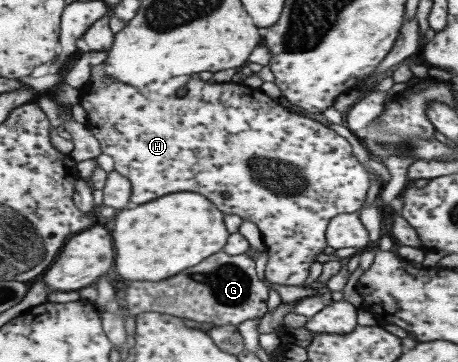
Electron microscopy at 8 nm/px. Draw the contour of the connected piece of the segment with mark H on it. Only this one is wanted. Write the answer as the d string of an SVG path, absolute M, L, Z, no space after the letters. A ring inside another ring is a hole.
M102 62L89 69L89 80L81 88L80 107L87 113L87 119L84 125L89 132L98 140L101 153L110 155L113 159L113 170L125 177L131 186L129 202L131 205L140 205L146 201L152 201L156 197L166 196L168 193L190 192L198 193L218 209L223 215L237 215L242 221L254 223L262 236L264 251L268 255L266 265L264 266L264 278L268 283L278 283L278 285L296 285L304 283L308 277L308 268L315 261L316 255L322 253L325 242L325 229L332 217L342 213L357 212L366 199L366 192L370 189L370 177L364 170L356 157L350 150L350 144L346 138L337 135L334 130L327 128L323 124L295 114L287 108L280 106L270 97L262 93L259 88L250 88L241 82L224 83L204 83L194 77L174 77L164 83L158 83L158 80L150 82L148 85L136 88L116 80L111 80L105 74L106 64ZM184 87L185 95L176 96L176 89Z

